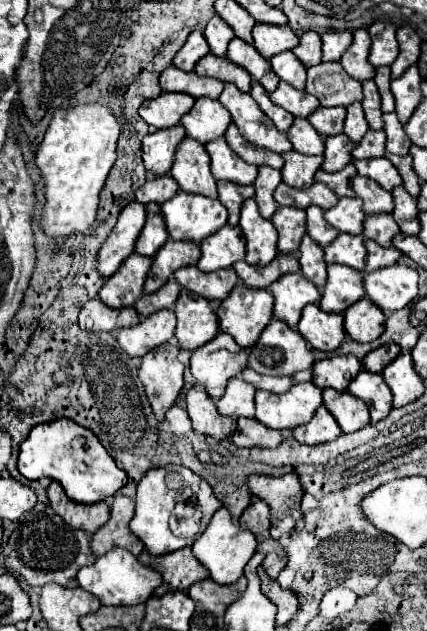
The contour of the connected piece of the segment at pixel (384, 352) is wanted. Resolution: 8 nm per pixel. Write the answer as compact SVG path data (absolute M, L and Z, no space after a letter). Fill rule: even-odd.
M396 344L380 346L380 348L376 348L364 356L362 368L368 372L382 372L398 354L400 354L400 346L396 346Z

